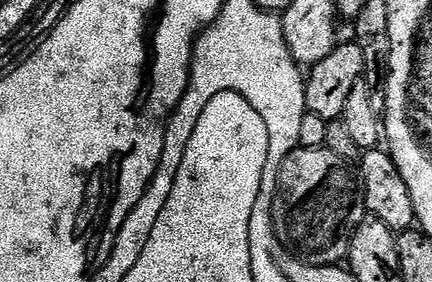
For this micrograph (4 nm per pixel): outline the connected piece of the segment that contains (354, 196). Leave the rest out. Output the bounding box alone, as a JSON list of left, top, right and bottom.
[272,146,366,266]

